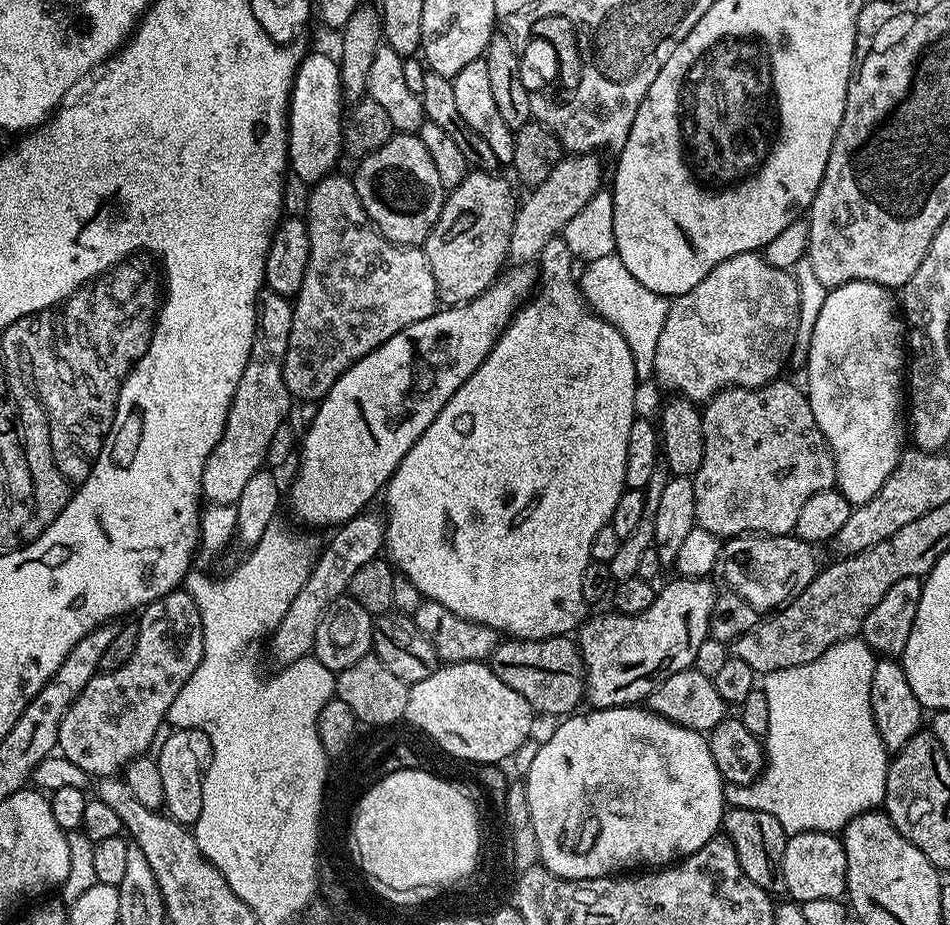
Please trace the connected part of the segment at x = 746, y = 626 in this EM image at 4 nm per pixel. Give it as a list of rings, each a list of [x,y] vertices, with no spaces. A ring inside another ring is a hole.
[[[749,534],[731,537],[723,545],[714,573],[718,595],[708,623],[711,639],[734,642],[769,614],[789,604],[816,577],[817,549],[794,534],[766,536]]]

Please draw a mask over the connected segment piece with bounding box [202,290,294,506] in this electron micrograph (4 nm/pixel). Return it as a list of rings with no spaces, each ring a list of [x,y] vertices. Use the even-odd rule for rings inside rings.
[[[261,291],[256,305],[256,337],[250,358],[246,362],[246,370],[242,370],[238,390],[234,390],[222,438],[214,450],[210,450],[210,458],[206,458],[206,466],[202,470],[202,496],[209,505],[235,506],[246,482],[265,467],[264,455],[270,438],[289,419],[288,412],[290,416],[294,400],[288,395],[284,381],[284,359],[290,342],[292,305],[293,301],[287,296]]]

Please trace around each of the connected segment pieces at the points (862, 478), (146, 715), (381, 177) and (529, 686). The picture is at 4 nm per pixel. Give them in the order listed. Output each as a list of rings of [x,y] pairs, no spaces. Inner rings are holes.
[[[850,282],[849,284],[843,284],[842,286],[838,286],[837,288],[831,289],[828,293],[828,297],[826,298],[826,302],[822,302],[822,311],[818,314],[818,322],[814,322],[814,330],[807,337],[808,340],[808,384],[806,383],[806,395],[808,397],[808,401],[810,402],[810,410],[814,410],[814,422],[818,422],[818,430],[822,430],[822,434],[826,439],[828,439],[828,445],[832,448],[832,457],[836,460],[836,483],[835,487],[838,489],[843,496],[848,499],[853,506],[857,504],[865,504],[866,502],[870,502],[870,498],[874,498],[878,494],[878,490],[882,490],[882,482],[886,482],[886,478],[890,478],[890,474],[894,470],[894,466],[900,461],[902,453],[905,451],[906,445],[904,445],[904,436],[906,440],[906,416],[900,413],[900,396],[902,400],[902,393],[906,388],[906,376],[905,376],[905,368],[906,368],[906,328],[902,323],[901,313],[898,311],[898,304],[892,301],[893,293],[889,291],[887,288],[883,288],[882,286],[878,286],[874,282]]]
[[[177,590],[166,594],[162,599],[147,605],[147,607],[139,613],[139,616],[138,623],[140,625],[140,633],[138,634],[138,646],[134,650],[134,654],[130,654],[130,662],[126,662],[126,666],[118,666],[118,670],[114,670],[113,672],[99,671],[94,678],[90,678],[90,682],[86,682],[86,690],[82,690],[82,694],[78,694],[78,698],[74,698],[74,702],[68,707],[60,723],[60,729],[58,730],[59,751],[69,759],[70,762],[80,767],[82,771],[88,773],[92,778],[103,778],[105,776],[114,776],[123,773],[124,769],[128,767],[128,763],[134,758],[145,755],[145,753],[151,749],[155,732],[158,730],[160,723],[167,721],[170,706],[174,702],[174,698],[178,698],[178,690],[182,690],[186,678],[190,678],[190,674],[194,674],[194,670],[198,670],[198,662],[202,662],[204,627],[202,626],[202,618],[200,617],[198,606],[194,602],[192,595],[188,592]]]
[[[396,132],[378,150],[359,161],[354,175],[356,193],[372,224],[395,244],[423,245],[442,214],[446,190],[419,135]]]
[[[551,636],[545,640],[517,640],[515,638],[501,639],[490,657],[490,667],[510,686],[510,690],[518,690],[522,698],[532,707],[533,713],[544,716],[564,718],[575,713],[576,708],[585,699],[584,694],[584,663],[580,661],[580,649],[575,639],[568,636]]]

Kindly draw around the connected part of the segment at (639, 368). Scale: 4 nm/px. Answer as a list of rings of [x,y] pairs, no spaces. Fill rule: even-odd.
[[[613,254],[606,258],[594,258],[587,261],[588,281],[583,281],[582,291],[589,308],[610,326],[614,326],[626,338],[634,358],[634,370],[637,381],[651,381],[654,373],[654,354],[658,350],[658,334],[662,334],[662,326],[666,326],[666,314],[670,303],[669,297],[654,294],[654,290],[646,290],[630,270],[626,270],[620,257]]]

